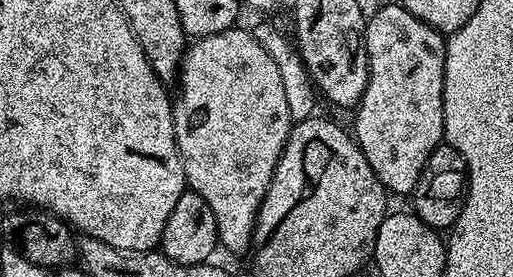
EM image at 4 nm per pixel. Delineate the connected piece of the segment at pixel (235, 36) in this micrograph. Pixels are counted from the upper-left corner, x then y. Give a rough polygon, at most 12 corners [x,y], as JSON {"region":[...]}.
{"region":[[251,31],[201,36],[172,121],[219,247],[247,253],[293,126]]}

